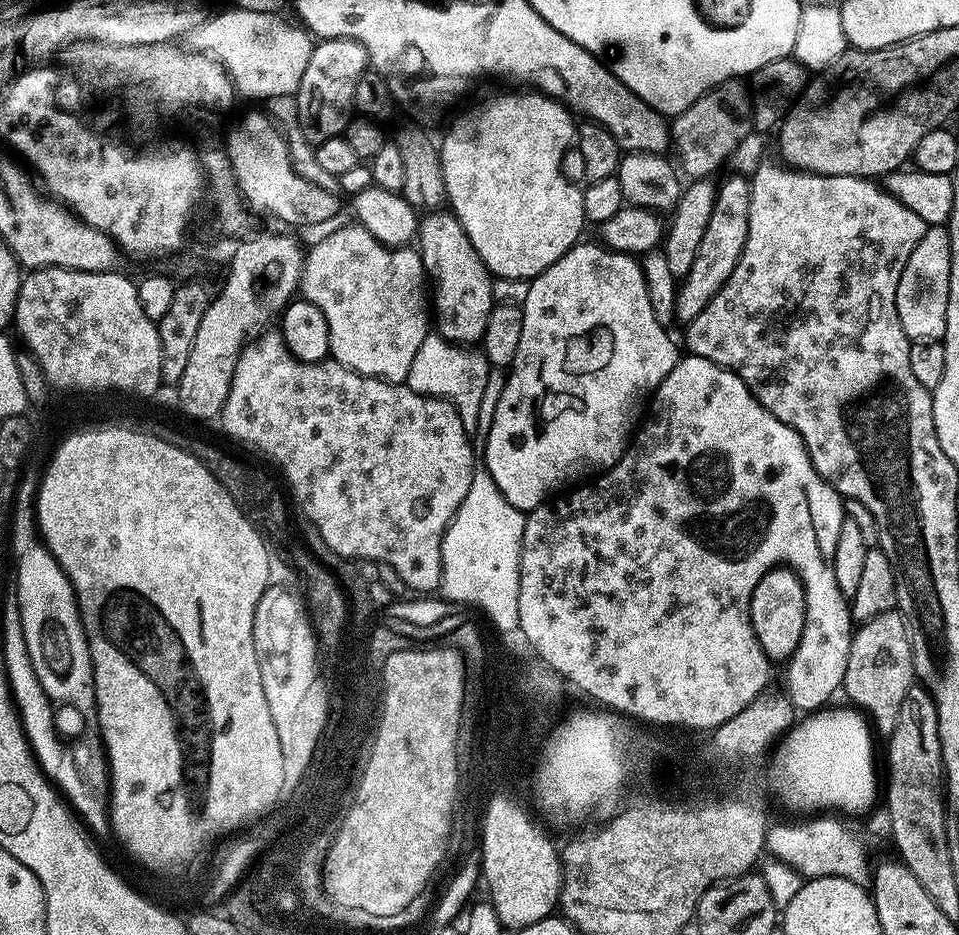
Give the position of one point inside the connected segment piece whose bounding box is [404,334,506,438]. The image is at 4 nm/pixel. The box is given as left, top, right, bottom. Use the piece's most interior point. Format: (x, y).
(447, 371)

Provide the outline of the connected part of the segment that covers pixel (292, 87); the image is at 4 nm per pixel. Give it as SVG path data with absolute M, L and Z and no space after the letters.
M239 6L207 17L208 28L200 32L204 54L214 57L225 68L239 95L241 92L264 102L271 102L275 96L295 96L306 62L310 62L314 40L303 27L287 24L282 17L275 12L255 12Z

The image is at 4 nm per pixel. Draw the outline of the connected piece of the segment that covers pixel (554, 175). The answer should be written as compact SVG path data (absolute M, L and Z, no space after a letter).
M516 90L520 92L504 92L501 96L492 96L489 100L481 102L477 108L472 108L469 112L464 112L448 129L444 132L444 141L439 141L438 149L440 156L441 178L445 184L445 194L447 203L457 220L467 231L468 241L472 244L472 249L480 255L480 261L486 265L489 273L493 277L501 276L504 280L524 280L531 281L549 268L558 258L562 258L571 250L581 239L580 231L586 228L584 219L584 193L578 187L575 188L570 181L564 177L564 172L560 167L564 164L564 155L568 152L568 147L573 147L577 139L576 124L573 113L559 100L545 96L543 93L535 90Z

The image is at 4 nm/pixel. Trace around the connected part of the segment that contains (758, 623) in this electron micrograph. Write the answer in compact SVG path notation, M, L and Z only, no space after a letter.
M787 566L771 568L757 582L752 591L752 596L748 599L748 621L752 624L752 629L756 635L756 640L760 644L760 649L768 657L769 661L784 660L787 656L795 654L796 647L799 644L801 647L802 641L806 636L806 609L804 606L804 586L800 583L799 575L793 569Z

